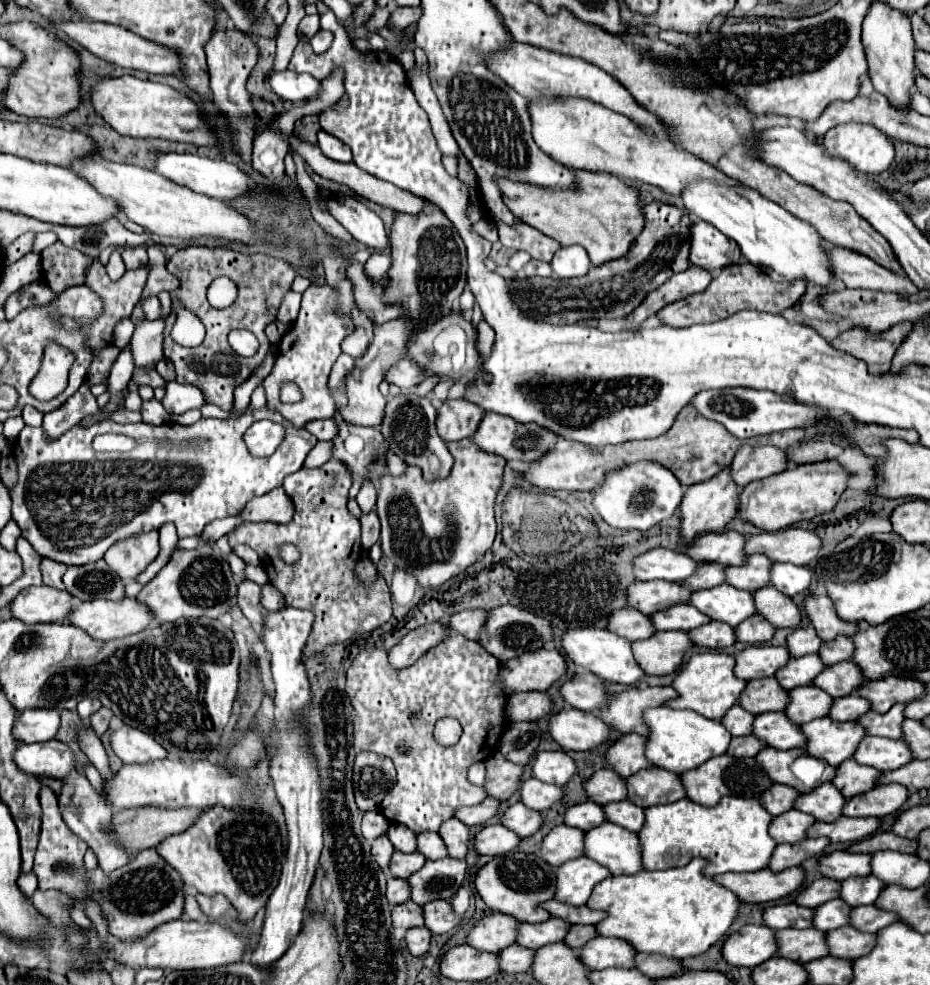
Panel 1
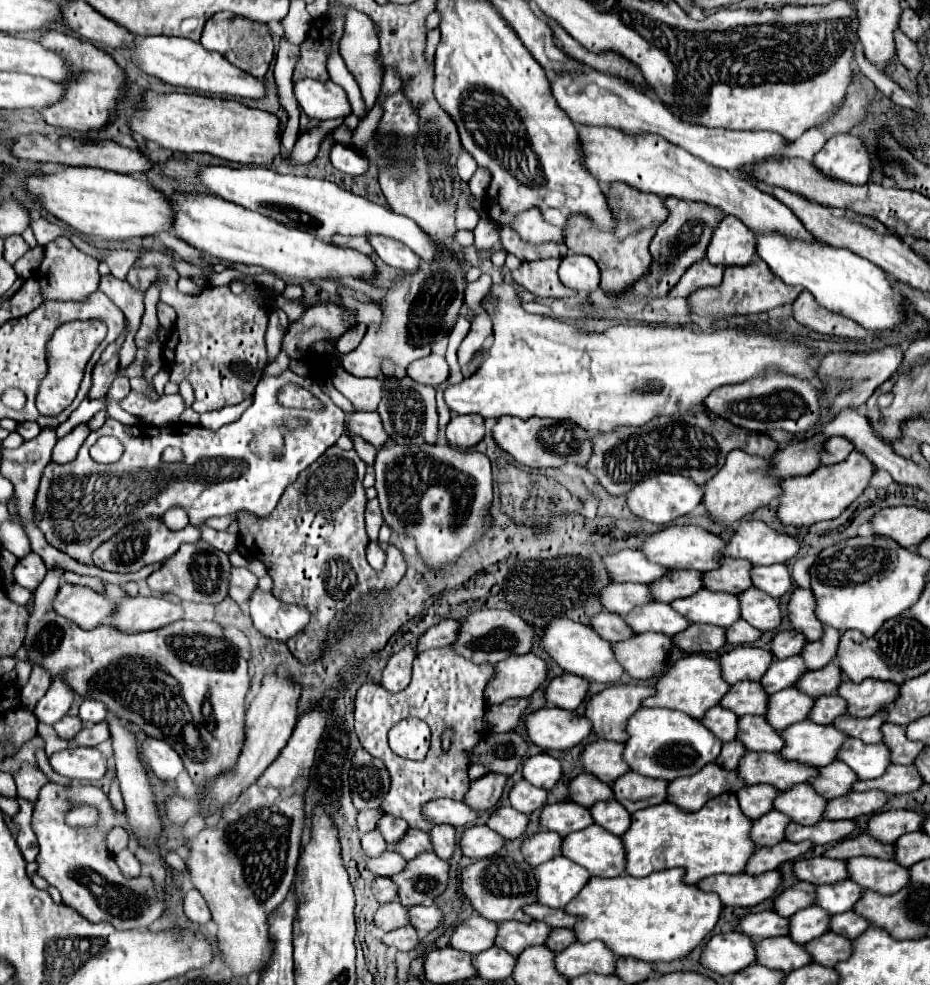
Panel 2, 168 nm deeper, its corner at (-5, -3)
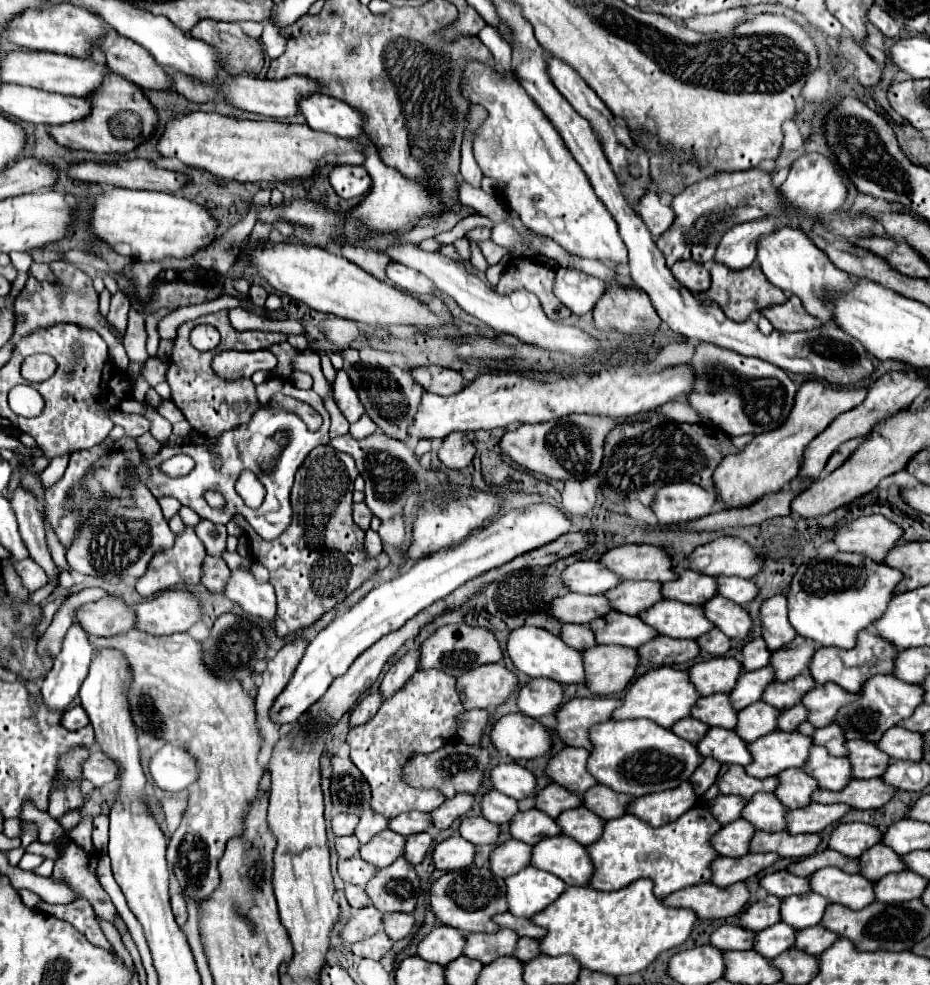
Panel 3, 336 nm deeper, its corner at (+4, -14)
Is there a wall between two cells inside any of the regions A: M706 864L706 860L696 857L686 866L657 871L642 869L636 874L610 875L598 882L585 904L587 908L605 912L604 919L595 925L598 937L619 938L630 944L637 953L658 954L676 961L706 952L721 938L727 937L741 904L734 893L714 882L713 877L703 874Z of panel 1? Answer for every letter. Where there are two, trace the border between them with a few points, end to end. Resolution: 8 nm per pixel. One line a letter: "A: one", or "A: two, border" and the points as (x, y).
A: one

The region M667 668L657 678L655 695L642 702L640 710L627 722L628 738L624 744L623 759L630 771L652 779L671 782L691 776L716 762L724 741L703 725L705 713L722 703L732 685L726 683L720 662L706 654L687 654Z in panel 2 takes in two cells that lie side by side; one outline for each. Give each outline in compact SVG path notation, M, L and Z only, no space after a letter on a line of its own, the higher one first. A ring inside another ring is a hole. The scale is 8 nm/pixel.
M695 653L687 654L674 664L657 678L655 695L647 697L642 702L642 707L674 709L694 719L704 719L709 709L722 703L723 696L727 695L732 686L723 679L719 660L706 654Z
M641 707L628 720L627 733L628 738L624 744L623 759L628 763L630 771L652 779L662 779L664 782L694 775L696 771L703 770L706 765L716 762L724 743L711 732L710 728L703 725L703 722L674 709Z

